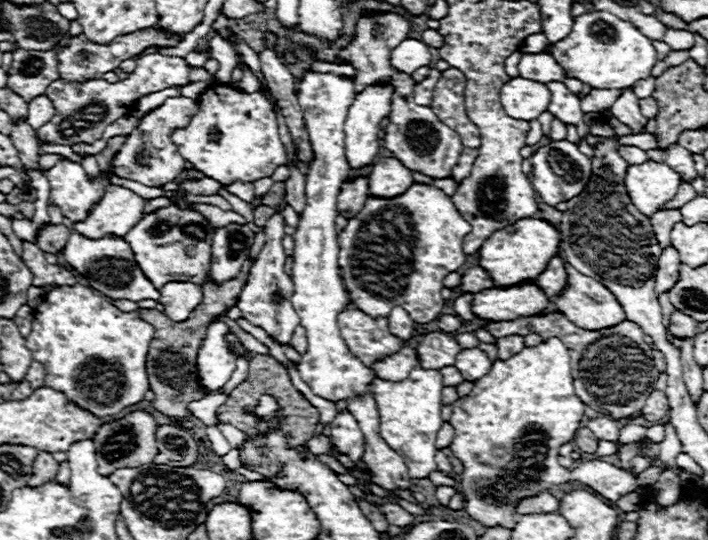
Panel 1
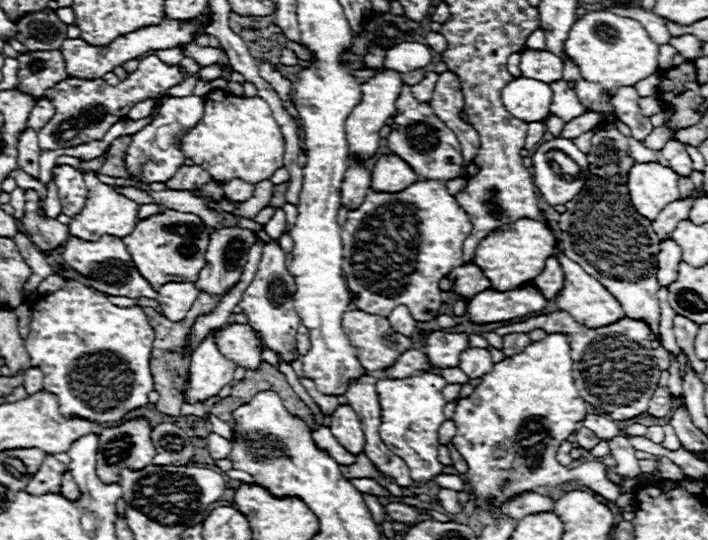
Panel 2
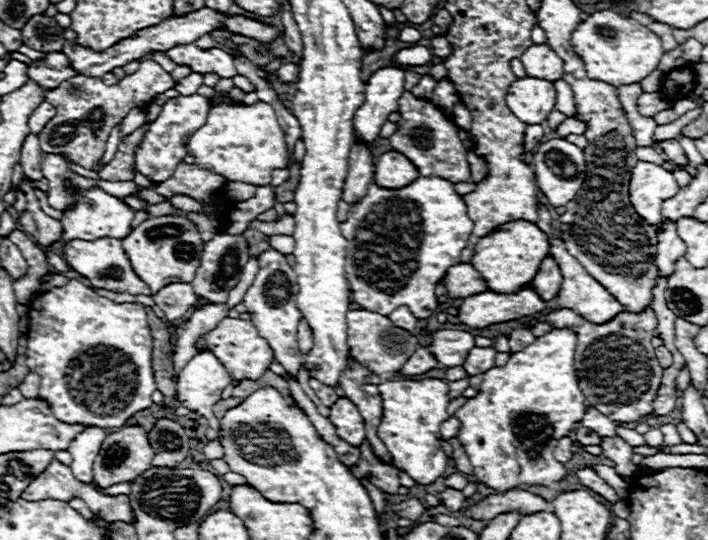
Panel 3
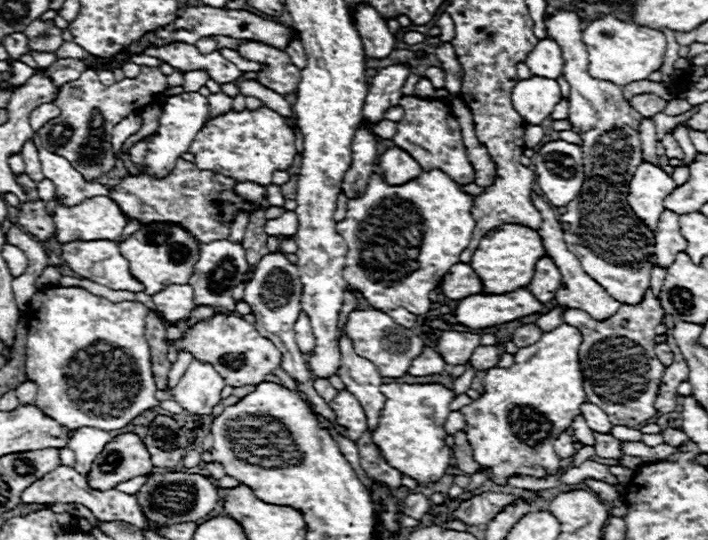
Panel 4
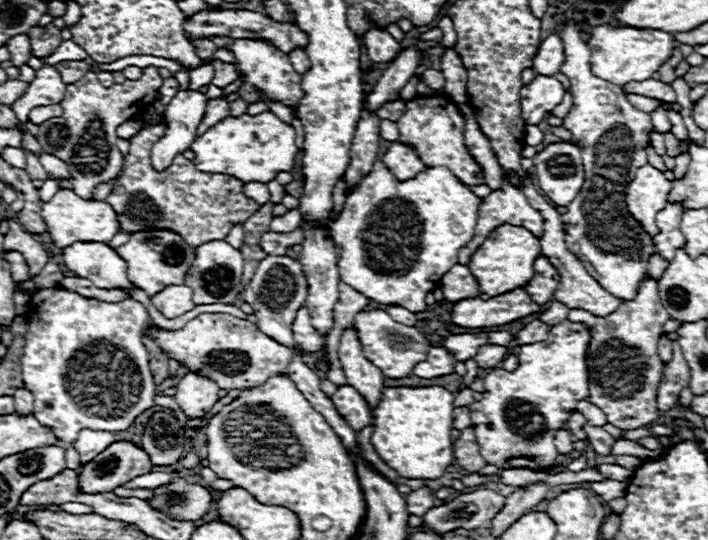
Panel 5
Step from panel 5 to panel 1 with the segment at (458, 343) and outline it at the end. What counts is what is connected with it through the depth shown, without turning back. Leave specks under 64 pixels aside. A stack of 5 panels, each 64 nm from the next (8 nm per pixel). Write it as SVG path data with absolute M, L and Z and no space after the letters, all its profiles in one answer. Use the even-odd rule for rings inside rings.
M430 332L416 346L416 356L422 368L440 370L444 366L452 366L456 362L456 354L462 350L458 342L446 332Z

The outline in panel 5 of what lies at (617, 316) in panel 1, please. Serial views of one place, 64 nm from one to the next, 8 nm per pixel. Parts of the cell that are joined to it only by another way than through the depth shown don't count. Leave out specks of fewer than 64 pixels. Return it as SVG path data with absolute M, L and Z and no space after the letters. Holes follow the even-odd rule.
M526 178L524 182L524 194L530 198L530 204L542 214L544 218L544 234L540 238L542 242L542 256L546 256L550 260L550 264L558 270L560 274L560 284L558 284L558 290L554 292L554 300L562 302L564 306L568 308L582 308L582 310L588 310L590 314L596 314L600 318L612 314L618 306L620 306L620 300L614 298L610 292L606 292L588 272L586 268L582 266L582 262L572 254L568 252L566 248L566 242L564 242L564 228L562 228L562 222L560 222L560 214L544 200L544 196L540 196L536 192L536 188L532 186L532 180Z

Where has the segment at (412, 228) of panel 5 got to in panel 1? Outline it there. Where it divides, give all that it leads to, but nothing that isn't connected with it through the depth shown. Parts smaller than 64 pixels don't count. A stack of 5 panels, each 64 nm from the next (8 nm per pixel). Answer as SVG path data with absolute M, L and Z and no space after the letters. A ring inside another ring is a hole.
M412 184L406 194L398 198L368 198L366 206L358 216L348 220L348 226L340 234L340 256L338 264L342 270L344 286L350 292L350 302L366 310L372 318L388 318L394 306L402 306L410 318L418 324L428 324L436 320L444 308L440 290L446 274L462 268L466 254L462 250L462 240L470 232L470 224L458 214L452 200L438 188L428 184Z

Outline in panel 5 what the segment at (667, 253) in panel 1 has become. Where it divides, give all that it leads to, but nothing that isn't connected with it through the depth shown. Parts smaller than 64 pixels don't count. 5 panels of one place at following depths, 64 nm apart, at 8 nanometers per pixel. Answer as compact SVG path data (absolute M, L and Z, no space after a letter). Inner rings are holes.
M668 204L656 216L656 224L660 228L660 232L654 236L656 252L666 262L670 262L674 258L674 252L678 248L684 248L684 244L686 244L686 240L680 232L680 218L682 218L682 208L678 204Z

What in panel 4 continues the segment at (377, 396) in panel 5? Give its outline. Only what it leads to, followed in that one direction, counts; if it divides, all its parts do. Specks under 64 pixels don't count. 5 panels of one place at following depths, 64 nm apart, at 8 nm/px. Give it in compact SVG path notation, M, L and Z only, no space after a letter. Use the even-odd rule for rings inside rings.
M346 336L340 340L340 352L342 362L338 376L344 382L344 388L350 390L350 394L354 394L354 398L358 398L358 402L362 404L362 410L368 420L368 430L372 432L378 426L380 412L384 406L384 396L380 392L382 376L378 374L374 364L354 354L352 342Z

